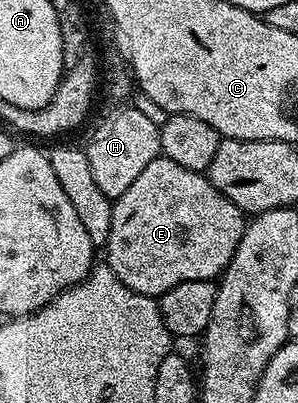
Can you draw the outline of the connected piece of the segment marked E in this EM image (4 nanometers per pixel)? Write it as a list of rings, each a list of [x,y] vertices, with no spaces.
[[[162,155],[155,157],[153,163],[149,163],[149,167],[145,167],[145,171],[141,171],[141,175],[137,175],[137,179],[133,179],[131,186],[125,190],[125,195],[114,198],[111,210],[113,211],[113,223],[109,223],[109,239],[105,246],[105,252],[107,252],[106,265],[115,272],[117,279],[121,279],[121,283],[125,283],[125,287],[129,287],[146,297],[156,299],[165,291],[188,281],[211,281],[218,278],[233,259],[235,248],[239,245],[239,240],[245,228],[243,210],[238,209],[221,191],[217,191],[217,187],[213,187],[213,183],[207,180],[203,173],[189,171],[185,167],[181,167],[181,163],[173,163],[173,159]]]

